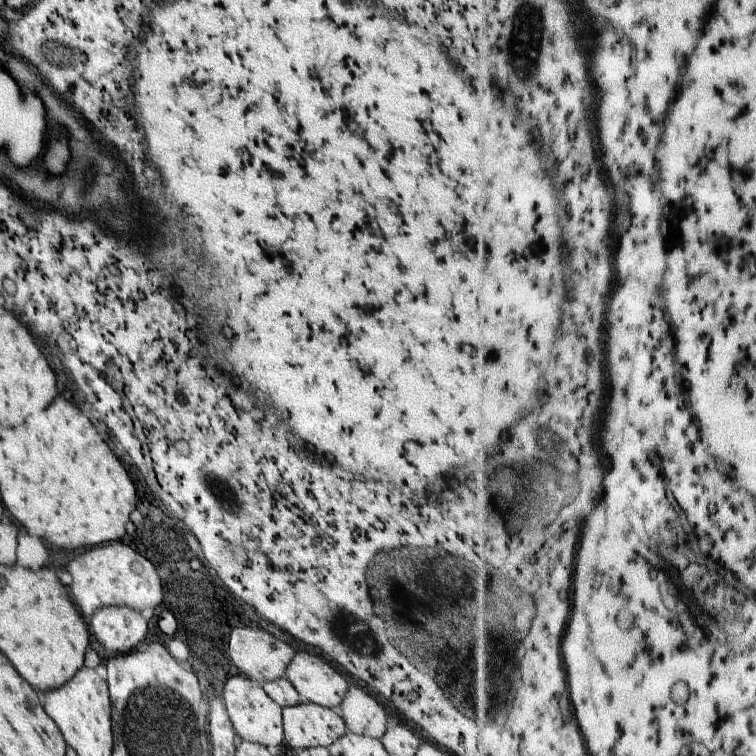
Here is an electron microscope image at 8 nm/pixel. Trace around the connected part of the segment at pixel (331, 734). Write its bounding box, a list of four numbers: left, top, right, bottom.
[282,700,347,750]

